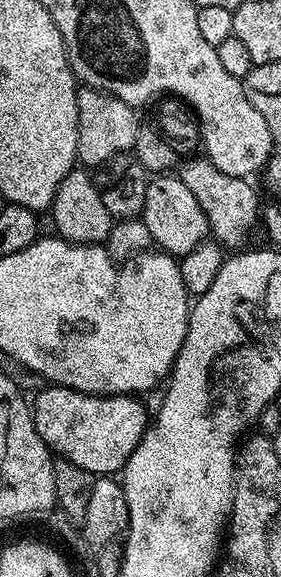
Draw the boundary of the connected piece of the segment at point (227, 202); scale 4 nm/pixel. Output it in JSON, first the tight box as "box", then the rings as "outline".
{"box":[178,158,262,248],"outline":[[[199,158],[185,162],[179,168],[178,178],[184,182],[186,189],[190,189],[190,193],[194,193],[194,197],[198,197],[198,205],[202,205],[202,213],[206,213],[208,218],[211,238],[225,248],[239,248],[248,230],[258,223],[262,211],[260,199],[248,179],[230,177],[230,173],[222,173],[222,169],[218,169],[218,165],[214,165],[208,158]]]}

